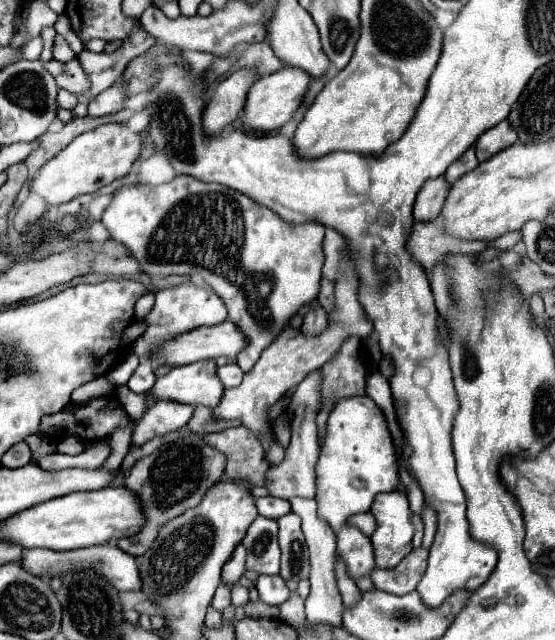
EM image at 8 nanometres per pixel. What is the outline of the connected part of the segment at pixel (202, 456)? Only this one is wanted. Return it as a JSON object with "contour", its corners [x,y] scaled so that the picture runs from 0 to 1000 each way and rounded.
{"contour":[[[332,681],[328,688],[295,694],[277,709],[256,716],[231,741],[227,763],[241,769],[252,781],[252,791],[259,797],[259,822],[249,834],[234,841],[216,841],[213,856],[238,869],[259,869],[267,856],[274,853],[277,841],[285,838],[285,828],[310,809],[332,803],[335,797],[350,794],[364,775],[400,747],[404,731],[404,713],[396,706],[386,706],[386,700],[371,697],[360,681]]]}

